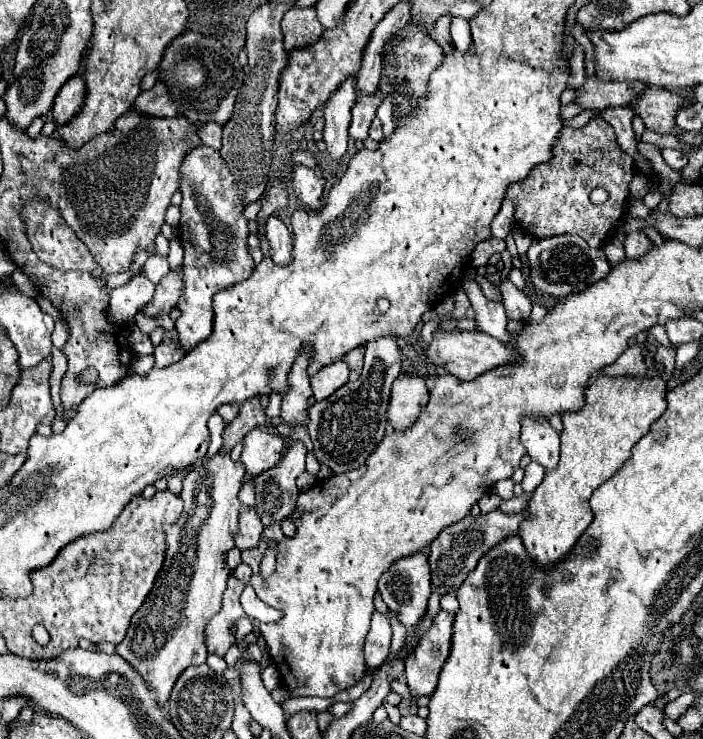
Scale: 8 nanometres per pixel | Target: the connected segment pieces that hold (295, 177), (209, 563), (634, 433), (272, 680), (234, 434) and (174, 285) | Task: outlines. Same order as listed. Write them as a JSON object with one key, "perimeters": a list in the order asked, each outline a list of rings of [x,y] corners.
{"perimeters":[[[[298,164],[292,172],[292,188],[303,204],[312,210],[322,206],[324,184],[326,180],[322,176],[320,166],[306,168]]],[[[218,452],[212,458],[204,458],[190,468],[184,476],[184,488],[180,498],[184,500],[184,512],[180,520],[166,528],[168,552],[162,570],[146,598],[146,602],[132,616],[132,624],[124,642],[116,646],[130,666],[144,678],[150,690],[156,692],[160,708],[170,698],[176,678],[188,666],[200,666],[206,662],[208,648],[204,630],[214,614],[222,608],[222,594],[230,576],[226,554],[234,548],[234,534],[238,526],[240,500],[238,492],[244,480],[242,462],[232,462],[228,452]]],[[[600,376],[596,378],[588,388],[586,388],[586,408],[580,412],[566,412],[562,416],[564,422],[564,432],[560,436],[562,446],[560,446],[560,462],[554,470],[548,470],[544,474],[542,484],[534,490],[528,512],[530,518],[522,522],[520,526],[520,538],[530,552],[530,556],[540,564],[542,568],[550,568],[552,562],[562,560],[572,546],[576,544],[576,538],[588,528],[592,522],[592,510],[590,510],[590,494],[606,482],[628,458],[632,446],[650,430],[650,424],[658,420],[664,410],[666,410],[666,380],[656,376],[656,378],[644,378],[644,376]]],[[[268,666],[264,672],[262,672],[262,682],[266,686],[268,692],[272,692],[276,686],[282,684],[282,678],[280,678],[280,672],[274,668],[274,666]]],[[[248,398],[248,402],[244,402],[240,406],[240,414],[238,418],[226,426],[224,430],[224,444],[222,444],[222,450],[232,450],[250,430],[258,428],[258,426],[264,426],[266,424],[266,414],[264,414],[264,408],[260,404],[260,398]]],[[[170,270],[158,284],[156,284],[156,292],[154,292],[154,300],[142,310],[148,316],[156,316],[156,314],[168,314],[178,298],[180,298],[180,288],[182,286],[182,270]]]]}

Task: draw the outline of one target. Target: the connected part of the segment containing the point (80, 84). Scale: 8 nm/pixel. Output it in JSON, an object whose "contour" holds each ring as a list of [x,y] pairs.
{"contour":[[[82,74],[72,76],[58,92],[54,106],[52,106],[52,118],[58,126],[70,122],[70,118],[80,110],[82,102],[86,96],[86,86],[84,86],[84,78]]]}

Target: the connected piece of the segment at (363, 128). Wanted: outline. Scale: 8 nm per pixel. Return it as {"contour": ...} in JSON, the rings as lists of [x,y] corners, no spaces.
{"contour":[[[376,92],[374,96],[360,96],[352,110],[352,124],[350,124],[350,138],[352,140],[366,140],[370,122],[376,118],[376,110],[382,104],[382,94]]]}

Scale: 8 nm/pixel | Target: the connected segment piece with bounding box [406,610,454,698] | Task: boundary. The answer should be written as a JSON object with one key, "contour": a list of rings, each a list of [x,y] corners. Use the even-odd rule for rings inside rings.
{"contour":[[[440,610],[416,650],[406,658],[406,684],[414,698],[434,692],[438,674],[450,654],[452,622],[454,614]]]}

